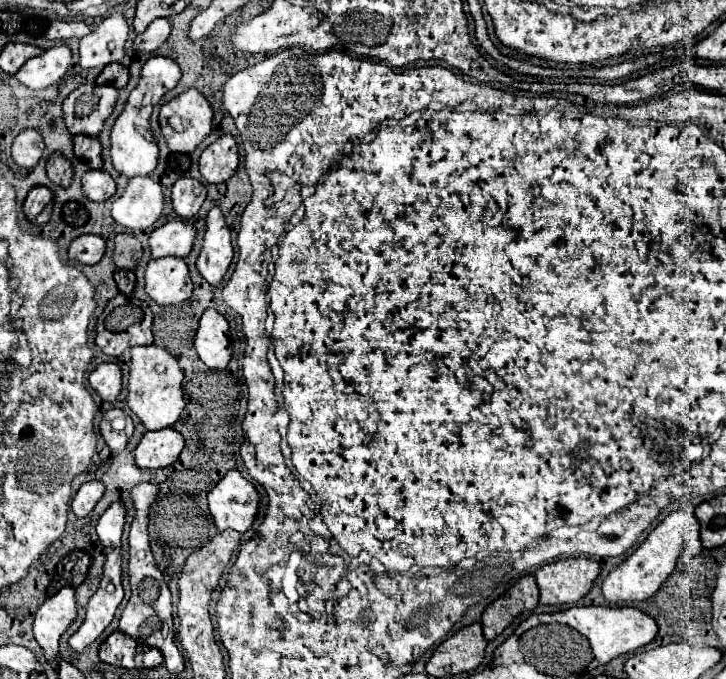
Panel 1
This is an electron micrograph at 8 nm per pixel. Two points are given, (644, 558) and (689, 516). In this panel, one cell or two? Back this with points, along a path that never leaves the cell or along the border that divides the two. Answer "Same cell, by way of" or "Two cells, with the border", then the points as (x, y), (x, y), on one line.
Same cell, by way of (666, 540)

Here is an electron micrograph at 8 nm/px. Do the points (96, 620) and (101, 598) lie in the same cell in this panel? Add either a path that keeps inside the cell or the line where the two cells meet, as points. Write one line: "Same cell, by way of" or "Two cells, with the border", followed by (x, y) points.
Same cell, by way of (98, 608)

